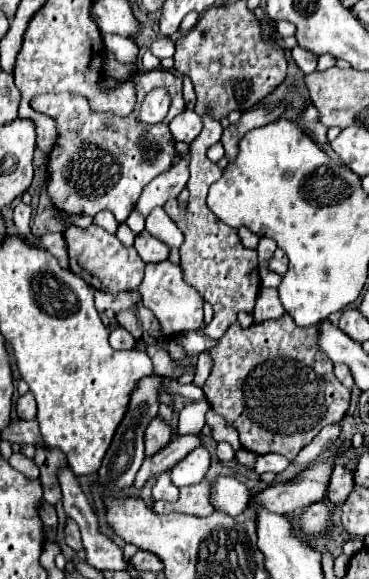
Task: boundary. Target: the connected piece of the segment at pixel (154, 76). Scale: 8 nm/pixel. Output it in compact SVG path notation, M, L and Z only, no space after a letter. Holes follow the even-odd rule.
M162 68L140 72L136 76L136 90L136 106L126 118L96 114L88 108L86 98L69 92L42 94L32 100L34 110L52 116L58 122L60 138L48 160L48 194L60 210L88 216L96 216L100 210L110 210L118 224L122 224L134 210L142 188L158 174L168 172L170 166L182 158L176 152L176 142L168 130L170 120L184 112L182 78ZM154 88L168 90L172 96L170 112L164 122L158 122L156 126L140 126L138 114L144 94Z

